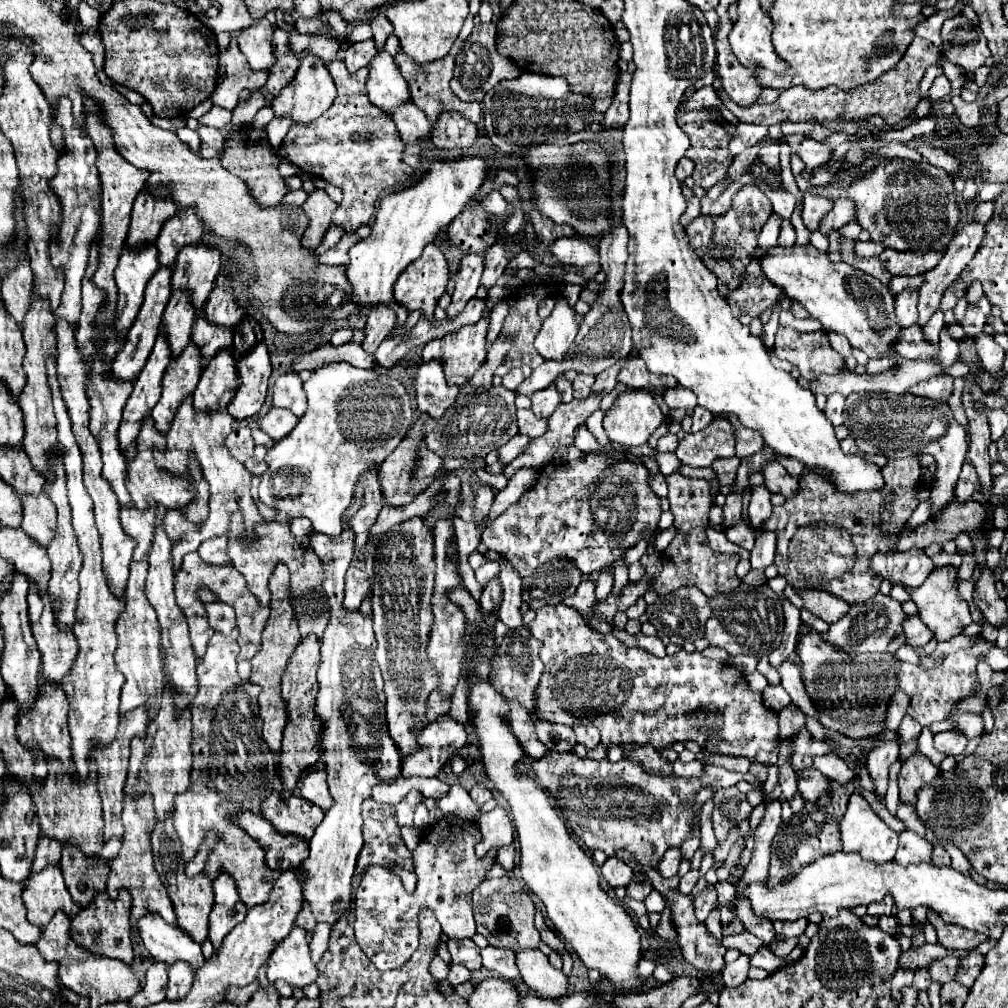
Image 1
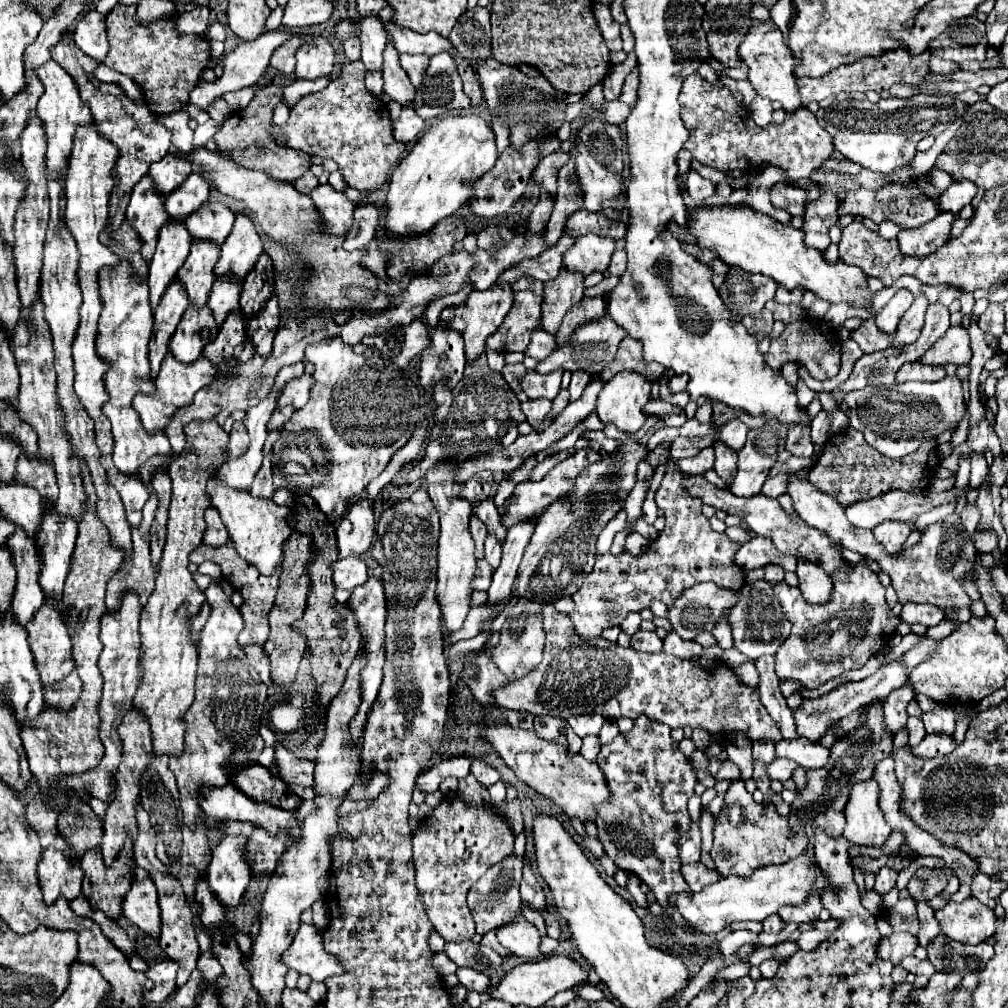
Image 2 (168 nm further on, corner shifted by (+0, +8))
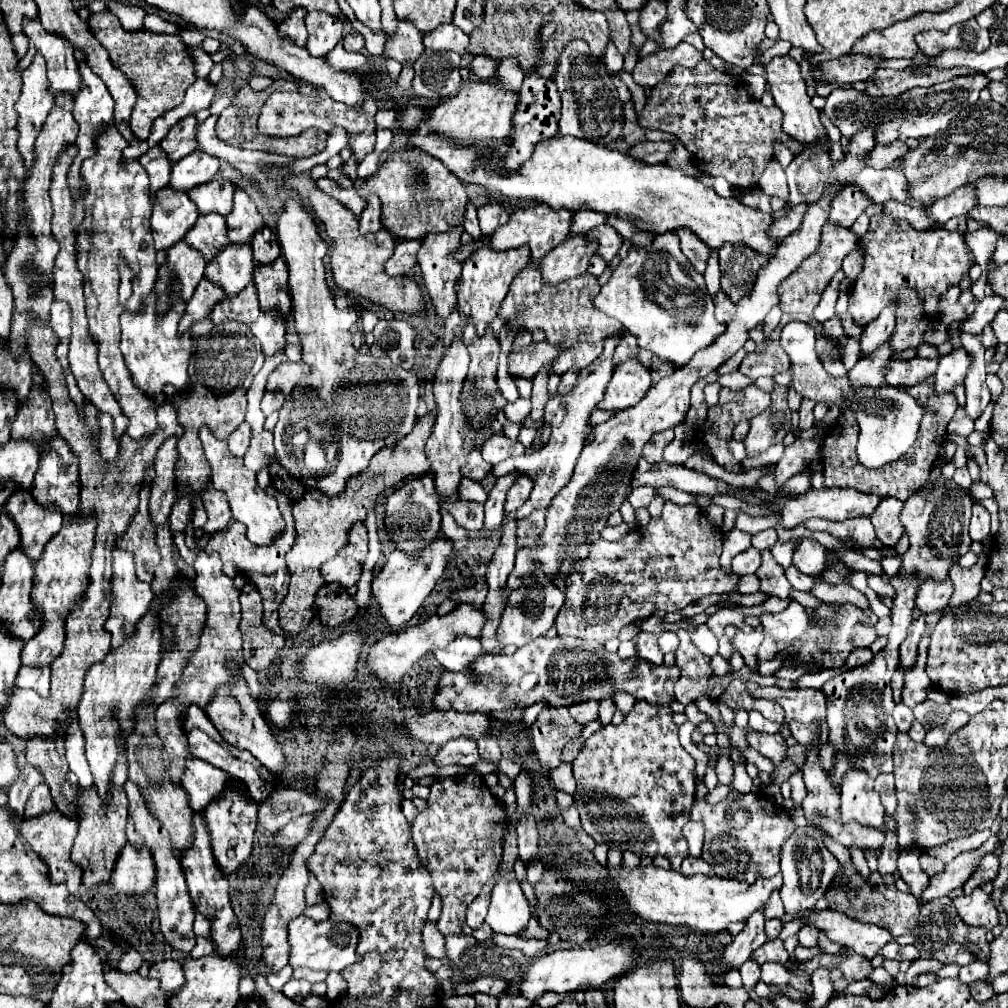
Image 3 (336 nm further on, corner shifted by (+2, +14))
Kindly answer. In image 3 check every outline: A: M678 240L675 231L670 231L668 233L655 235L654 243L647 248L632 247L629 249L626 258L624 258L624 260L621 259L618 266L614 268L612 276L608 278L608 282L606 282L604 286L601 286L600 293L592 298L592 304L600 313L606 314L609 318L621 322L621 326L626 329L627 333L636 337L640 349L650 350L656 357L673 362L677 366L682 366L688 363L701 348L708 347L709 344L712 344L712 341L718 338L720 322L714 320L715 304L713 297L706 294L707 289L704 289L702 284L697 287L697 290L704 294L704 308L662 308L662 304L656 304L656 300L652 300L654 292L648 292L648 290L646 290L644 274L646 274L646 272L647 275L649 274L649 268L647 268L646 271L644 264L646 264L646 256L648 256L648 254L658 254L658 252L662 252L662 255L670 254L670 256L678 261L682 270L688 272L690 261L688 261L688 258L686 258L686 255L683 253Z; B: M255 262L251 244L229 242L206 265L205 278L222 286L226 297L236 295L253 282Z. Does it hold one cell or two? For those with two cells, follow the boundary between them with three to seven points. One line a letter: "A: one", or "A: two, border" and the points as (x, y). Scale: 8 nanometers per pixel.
A: one
B: one

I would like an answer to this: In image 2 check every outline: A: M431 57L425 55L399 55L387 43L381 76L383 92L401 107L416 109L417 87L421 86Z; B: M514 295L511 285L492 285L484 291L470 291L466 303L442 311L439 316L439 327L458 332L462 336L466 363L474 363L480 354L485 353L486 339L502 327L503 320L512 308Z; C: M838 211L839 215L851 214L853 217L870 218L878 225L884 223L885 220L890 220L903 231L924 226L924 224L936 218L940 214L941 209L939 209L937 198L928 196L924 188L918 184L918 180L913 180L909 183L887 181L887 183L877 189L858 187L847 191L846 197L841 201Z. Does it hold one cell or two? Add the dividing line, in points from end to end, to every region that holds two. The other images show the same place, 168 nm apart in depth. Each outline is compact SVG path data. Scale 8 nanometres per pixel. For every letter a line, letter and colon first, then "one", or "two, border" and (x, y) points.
A: two, border (400, 56), (398, 59), (400, 67), (416, 87)
B: one
C: one

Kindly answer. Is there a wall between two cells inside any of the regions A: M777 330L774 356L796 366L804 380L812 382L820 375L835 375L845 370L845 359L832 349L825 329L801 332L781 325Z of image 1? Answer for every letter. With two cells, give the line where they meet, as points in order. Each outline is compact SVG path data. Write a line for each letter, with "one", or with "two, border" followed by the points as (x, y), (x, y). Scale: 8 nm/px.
A: one

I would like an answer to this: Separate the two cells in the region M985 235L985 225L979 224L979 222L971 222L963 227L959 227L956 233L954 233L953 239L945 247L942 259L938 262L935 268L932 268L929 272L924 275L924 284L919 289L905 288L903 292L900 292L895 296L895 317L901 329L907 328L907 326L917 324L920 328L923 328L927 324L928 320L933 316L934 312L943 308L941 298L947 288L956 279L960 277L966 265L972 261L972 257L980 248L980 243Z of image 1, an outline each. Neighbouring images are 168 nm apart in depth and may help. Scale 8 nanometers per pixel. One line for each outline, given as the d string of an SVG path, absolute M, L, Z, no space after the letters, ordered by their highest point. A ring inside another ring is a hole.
M971 222L963 227L959 227L956 233L954 233L953 239L945 247L944 254L942 259L938 262L938 265L935 268L932 268L929 272L926 272L924 275L924 284L919 288L919 298L917 304L918 310L918 321L917 326L923 328L927 324L928 320L933 316L934 312L937 312L939 309L943 308L941 298L945 293L947 288L953 283L956 279L960 277L960 274L963 272L966 265L972 261L972 257L980 248L980 243L985 235L985 225L979 224L979 222Z
M905 288L895 296L895 317L901 329L917 324L919 289Z

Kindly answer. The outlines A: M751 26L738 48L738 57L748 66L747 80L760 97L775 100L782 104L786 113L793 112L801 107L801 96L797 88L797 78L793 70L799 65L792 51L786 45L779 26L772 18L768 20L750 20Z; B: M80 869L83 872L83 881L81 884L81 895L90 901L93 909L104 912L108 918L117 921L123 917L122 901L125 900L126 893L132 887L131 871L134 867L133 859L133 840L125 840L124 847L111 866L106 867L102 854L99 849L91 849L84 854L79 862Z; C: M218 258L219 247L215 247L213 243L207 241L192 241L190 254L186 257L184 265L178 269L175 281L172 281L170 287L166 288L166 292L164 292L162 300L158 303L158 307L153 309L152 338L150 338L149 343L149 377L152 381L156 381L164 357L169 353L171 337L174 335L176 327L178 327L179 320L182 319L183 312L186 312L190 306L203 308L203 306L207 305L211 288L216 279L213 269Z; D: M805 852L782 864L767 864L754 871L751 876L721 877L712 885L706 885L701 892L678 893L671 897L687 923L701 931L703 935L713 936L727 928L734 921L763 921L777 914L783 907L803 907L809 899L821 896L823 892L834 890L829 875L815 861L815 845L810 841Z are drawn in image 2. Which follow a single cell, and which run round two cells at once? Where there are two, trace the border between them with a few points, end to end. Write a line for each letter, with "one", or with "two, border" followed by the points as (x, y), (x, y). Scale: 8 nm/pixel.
A: one
B: one
C: two, border (174, 281), (182, 288), (190, 305)
D: one

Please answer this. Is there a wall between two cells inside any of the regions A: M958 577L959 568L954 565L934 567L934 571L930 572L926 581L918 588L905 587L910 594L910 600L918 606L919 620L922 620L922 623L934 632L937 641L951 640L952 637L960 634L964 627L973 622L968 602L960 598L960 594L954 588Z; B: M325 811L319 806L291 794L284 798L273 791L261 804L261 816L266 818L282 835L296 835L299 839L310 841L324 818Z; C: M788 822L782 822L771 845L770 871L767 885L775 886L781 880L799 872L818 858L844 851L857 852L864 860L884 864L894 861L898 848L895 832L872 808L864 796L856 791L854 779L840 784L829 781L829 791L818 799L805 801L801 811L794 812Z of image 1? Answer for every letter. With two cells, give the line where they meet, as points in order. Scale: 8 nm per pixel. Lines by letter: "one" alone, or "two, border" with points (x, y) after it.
A: one
B: one
C: two, border (855, 790), (849, 796), (845, 811), (838, 823), (843, 850)

